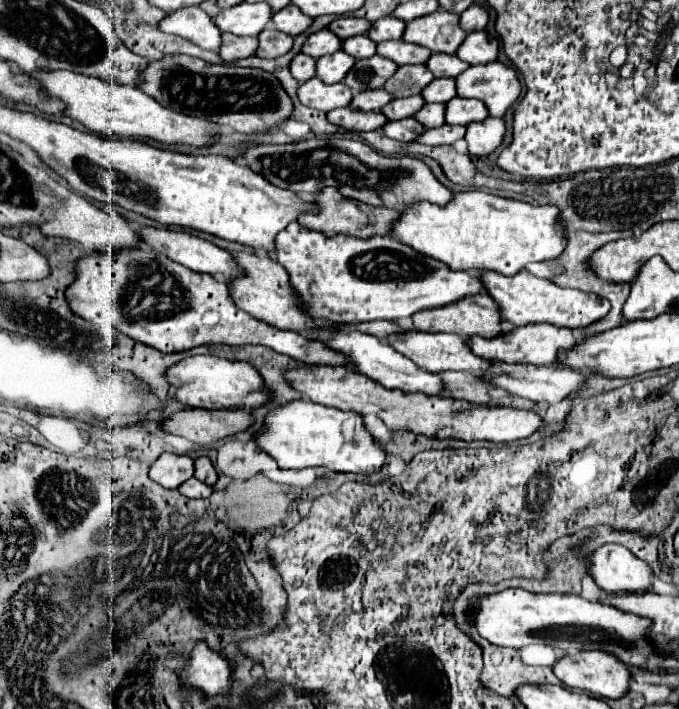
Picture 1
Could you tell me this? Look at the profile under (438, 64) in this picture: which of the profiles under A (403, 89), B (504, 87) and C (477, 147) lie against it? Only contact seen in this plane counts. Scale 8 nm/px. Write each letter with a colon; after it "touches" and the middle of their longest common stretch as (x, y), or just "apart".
A: touches (429, 70)
B: touches (462, 71)
C: apart

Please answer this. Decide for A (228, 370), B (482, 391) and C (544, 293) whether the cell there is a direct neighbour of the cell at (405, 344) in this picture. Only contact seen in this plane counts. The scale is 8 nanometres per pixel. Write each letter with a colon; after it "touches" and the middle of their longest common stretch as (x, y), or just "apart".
A: apart
B: touches (457, 371)
C: apart

